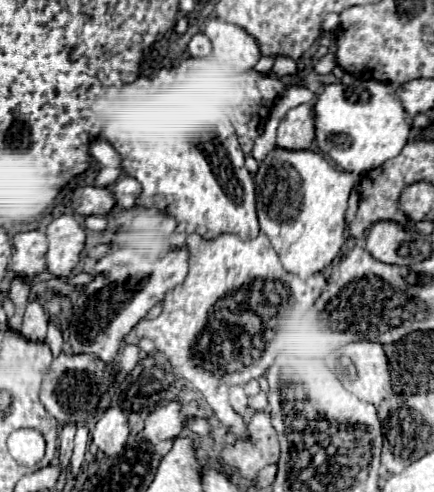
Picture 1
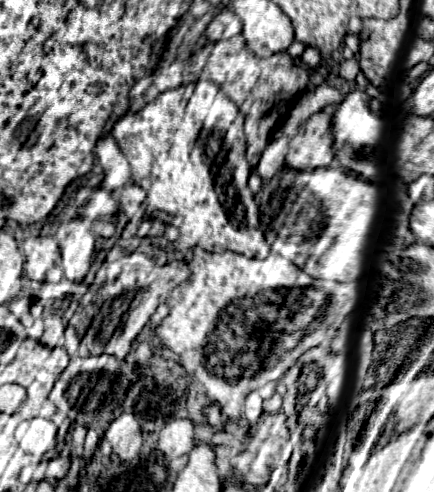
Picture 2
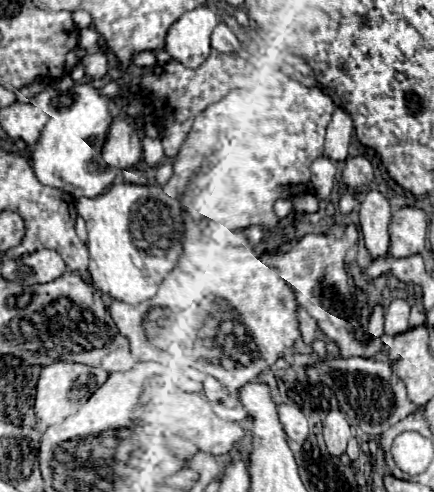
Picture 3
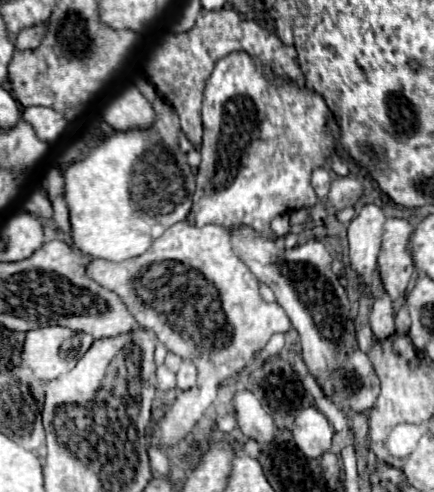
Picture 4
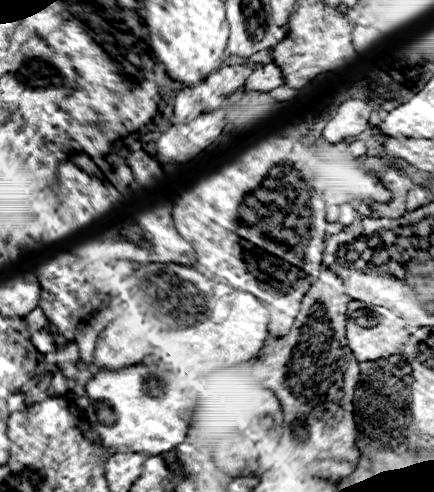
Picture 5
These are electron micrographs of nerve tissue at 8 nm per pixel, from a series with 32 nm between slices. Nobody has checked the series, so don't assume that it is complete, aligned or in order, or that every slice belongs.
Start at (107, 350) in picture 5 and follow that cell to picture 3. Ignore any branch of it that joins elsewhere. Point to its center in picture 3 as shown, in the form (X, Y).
(120, 149)

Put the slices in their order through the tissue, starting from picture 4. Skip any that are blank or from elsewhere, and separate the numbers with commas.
4, 5, 1, 2, 3

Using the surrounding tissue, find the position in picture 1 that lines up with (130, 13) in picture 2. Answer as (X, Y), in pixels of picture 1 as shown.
(116, 19)

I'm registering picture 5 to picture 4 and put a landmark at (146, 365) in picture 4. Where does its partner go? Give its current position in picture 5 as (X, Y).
(348, 237)

